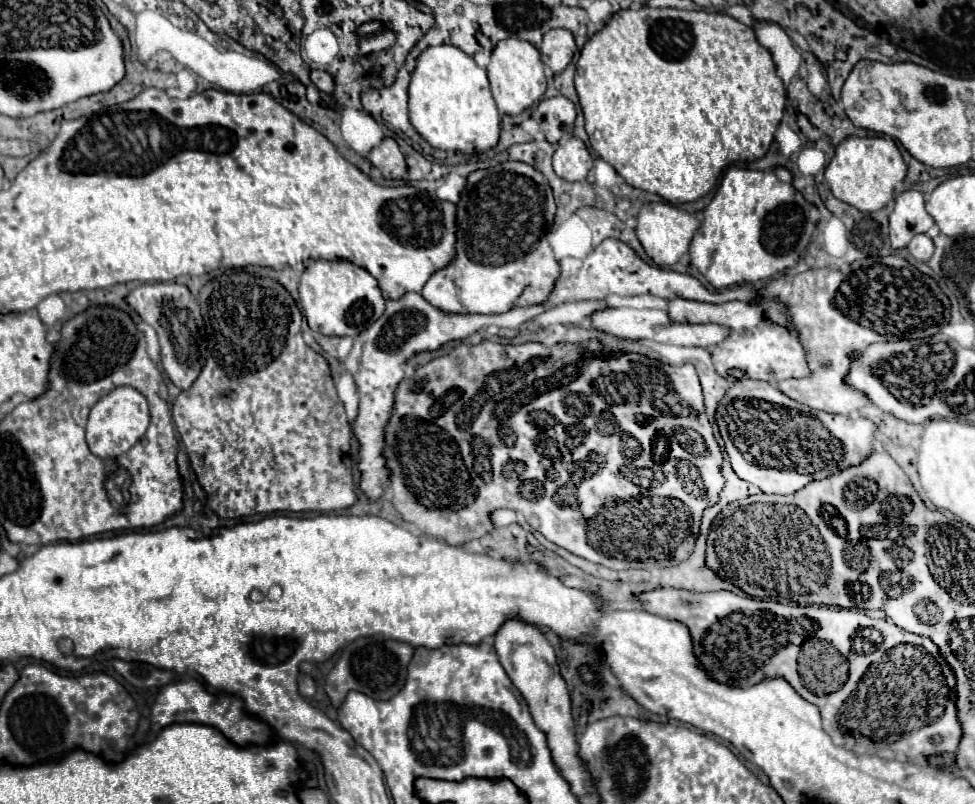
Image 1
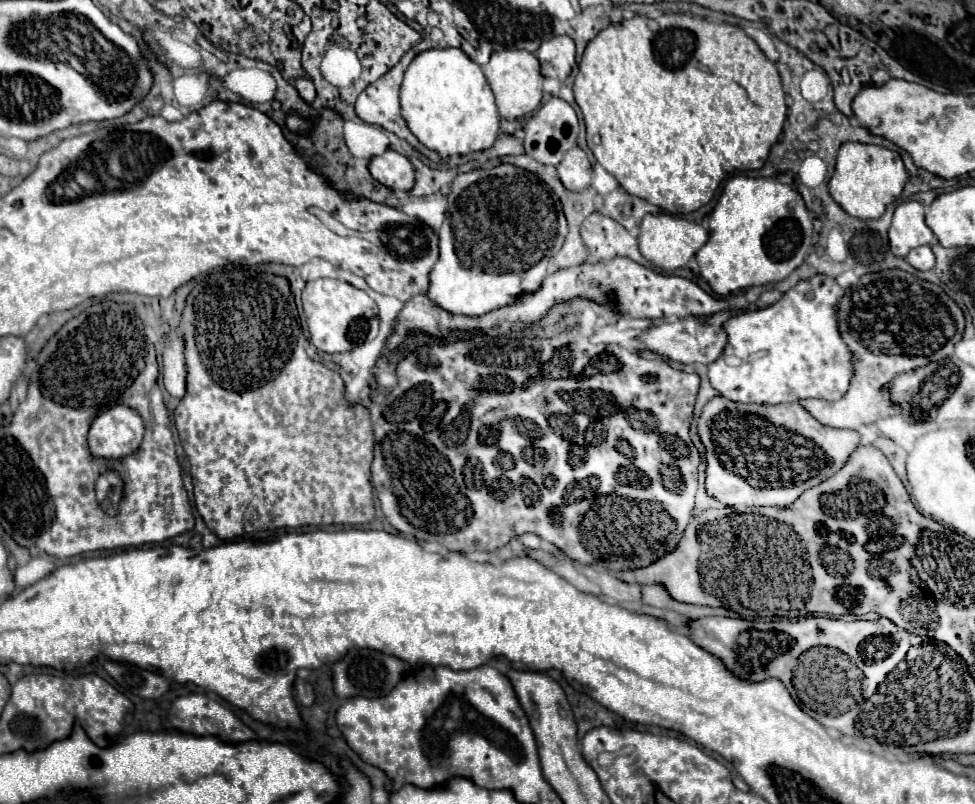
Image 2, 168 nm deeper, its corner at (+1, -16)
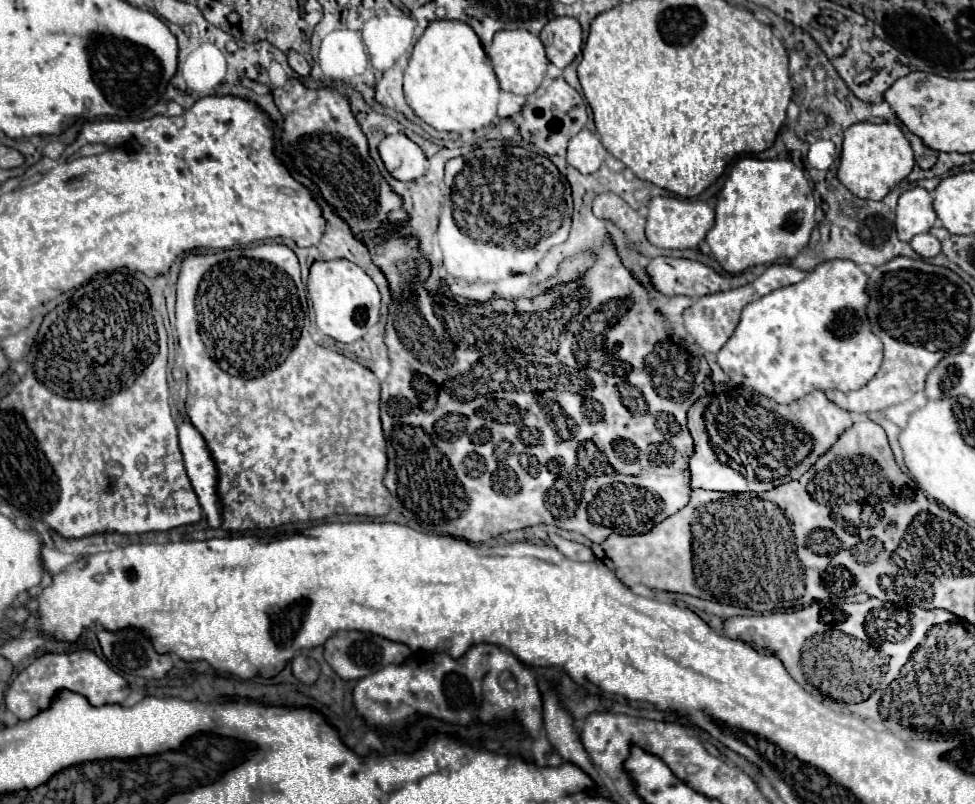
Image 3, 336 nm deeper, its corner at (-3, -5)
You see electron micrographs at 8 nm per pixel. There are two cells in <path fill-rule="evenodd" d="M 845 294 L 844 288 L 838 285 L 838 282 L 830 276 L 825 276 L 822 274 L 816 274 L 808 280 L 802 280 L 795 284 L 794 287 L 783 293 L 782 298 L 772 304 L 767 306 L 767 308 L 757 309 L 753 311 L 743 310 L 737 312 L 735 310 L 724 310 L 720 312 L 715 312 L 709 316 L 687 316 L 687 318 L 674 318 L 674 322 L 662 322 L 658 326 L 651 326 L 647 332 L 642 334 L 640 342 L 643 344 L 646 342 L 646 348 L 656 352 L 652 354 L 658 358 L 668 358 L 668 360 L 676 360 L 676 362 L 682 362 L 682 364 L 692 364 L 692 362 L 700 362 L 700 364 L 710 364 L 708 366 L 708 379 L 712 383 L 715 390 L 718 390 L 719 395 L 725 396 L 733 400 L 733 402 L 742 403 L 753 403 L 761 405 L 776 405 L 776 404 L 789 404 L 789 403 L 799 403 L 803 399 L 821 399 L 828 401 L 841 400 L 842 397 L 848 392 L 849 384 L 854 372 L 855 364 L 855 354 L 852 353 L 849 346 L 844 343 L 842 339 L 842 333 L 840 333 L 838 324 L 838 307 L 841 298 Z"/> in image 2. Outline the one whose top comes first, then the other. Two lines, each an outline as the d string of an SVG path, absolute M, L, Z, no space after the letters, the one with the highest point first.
M816 274L815 276L812 276L812 278L808 278L808 280L802 280L798 282L798 284L795 284L794 287L783 293L782 298L780 298L778 302L775 302L775 304L767 306L767 308L753 311L743 310L738 312L737 316L729 318L723 325L728 337L726 347L719 358L708 366L708 379L712 383L713 388L718 390L719 395L725 396L725 398L729 398L730 400L733 400L733 402L761 405L799 403L799 401L803 399L821 399L828 401L841 400L849 390L849 384L851 384L855 364L855 354L853 354L849 346L844 343L838 324L838 307L844 294L844 288L840 287L834 278Z
M724 310L720 312L715 312L709 316L687 316L687 318L674 318L674 322L662 322L662 324L658 324L658 326L651 326L647 332L642 334L640 338L640 342L643 344L646 342L646 348L648 350L652 350L652 352L656 352L656 354L652 354L658 358L668 358L668 360L676 360L676 362L682 362L682 364L692 364L692 362L700 362L700 364L712 364L715 362L717 358L722 354L724 348L726 347L726 343L728 340L727 333L724 330L724 323L729 320L729 318L733 318L733 316L737 316L737 311L735 310Z

